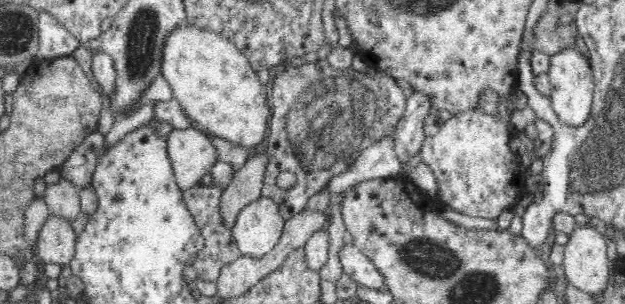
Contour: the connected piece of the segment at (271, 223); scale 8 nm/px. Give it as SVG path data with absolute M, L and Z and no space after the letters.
M260 196L238 211L231 230L243 254L262 257L280 240L284 223L279 205L270 197Z

